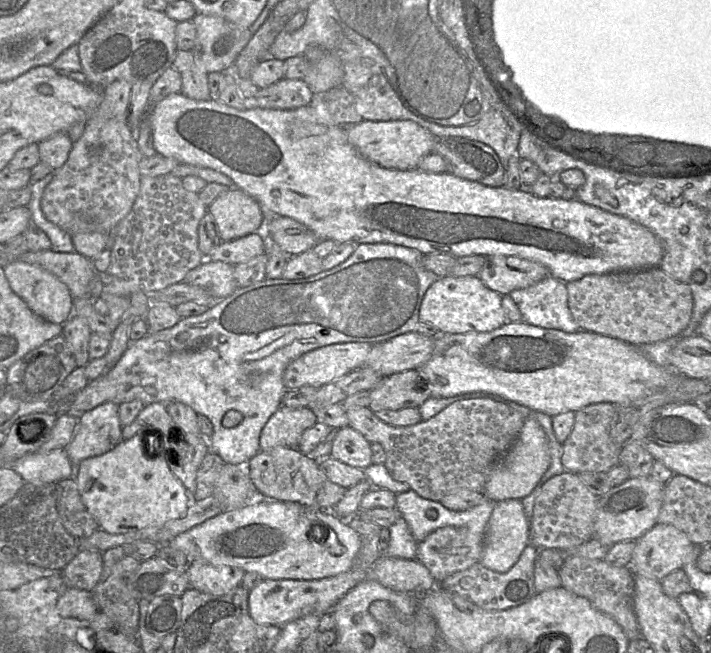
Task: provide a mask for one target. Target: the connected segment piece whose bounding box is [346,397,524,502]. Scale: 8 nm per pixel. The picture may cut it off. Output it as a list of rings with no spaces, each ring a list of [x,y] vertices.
[[[485,397],[456,401],[431,419],[410,426],[387,424],[368,407],[350,407],[346,409],[346,415],[350,427],[360,432],[370,443],[376,442],[383,446],[386,453],[383,464],[395,480],[407,483],[422,498],[437,502],[463,490],[483,493],[491,469],[518,438],[524,423],[519,411],[504,402]]]

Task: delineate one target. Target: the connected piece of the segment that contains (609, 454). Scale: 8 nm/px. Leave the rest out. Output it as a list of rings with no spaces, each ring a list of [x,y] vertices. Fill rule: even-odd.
[[[601,402],[588,405],[575,412],[574,426],[562,445],[562,464],[566,472],[574,474],[583,472],[607,473],[619,464],[621,448],[610,437],[610,425],[616,411],[616,405]]]

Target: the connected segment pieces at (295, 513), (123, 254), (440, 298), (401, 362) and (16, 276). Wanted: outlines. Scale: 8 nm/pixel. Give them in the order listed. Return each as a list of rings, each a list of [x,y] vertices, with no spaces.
[[[259,500],[224,511],[177,535],[167,545],[183,551],[190,561],[238,567],[245,572],[256,572],[264,579],[315,580],[351,570],[361,546],[361,539],[348,525],[347,520],[339,518],[330,510],[321,510],[292,501]]]
[[[171,173],[157,177],[141,177],[140,191],[131,211],[116,226],[110,265],[104,274],[100,274],[104,293],[125,297],[135,292],[152,294],[183,282],[187,273],[206,259],[198,248],[198,226],[207,210],[208,207],[200,200],[199,194],[183,188],[181,178]]]
[[[445,276],[427,289],[419,312],[421,322],[437,327],[441,334],[490,332],[508,322],[502,307],[502,295],[489,289],[476,276]]]
[[[408,332],[373,345],[366,359],[366,367],[382,377],[418,369],[433,353],[435,338],[418,332]]]
[[[15,260],[4,268],[5,276],[12,291],[42,319],[63,325],[73,315],[73,297],[67,286],[55,275],[38,266]]]

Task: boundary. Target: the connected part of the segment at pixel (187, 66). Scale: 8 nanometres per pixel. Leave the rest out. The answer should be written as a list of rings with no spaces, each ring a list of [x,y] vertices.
[[[178,50],[172,63],[182,77],[181,93],[194,100],[209,100],[213,96],[208,88],[208,73],[195,60],[192,51]]]

